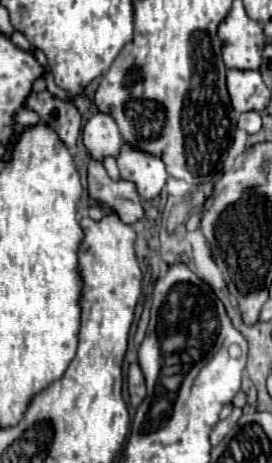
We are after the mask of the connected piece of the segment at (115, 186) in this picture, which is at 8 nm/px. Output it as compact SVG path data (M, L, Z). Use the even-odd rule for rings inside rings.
M97 160L89 162L89 196L115 210L125 224L135 224L145 214L135 184L127 180L111 180L103 164Z

